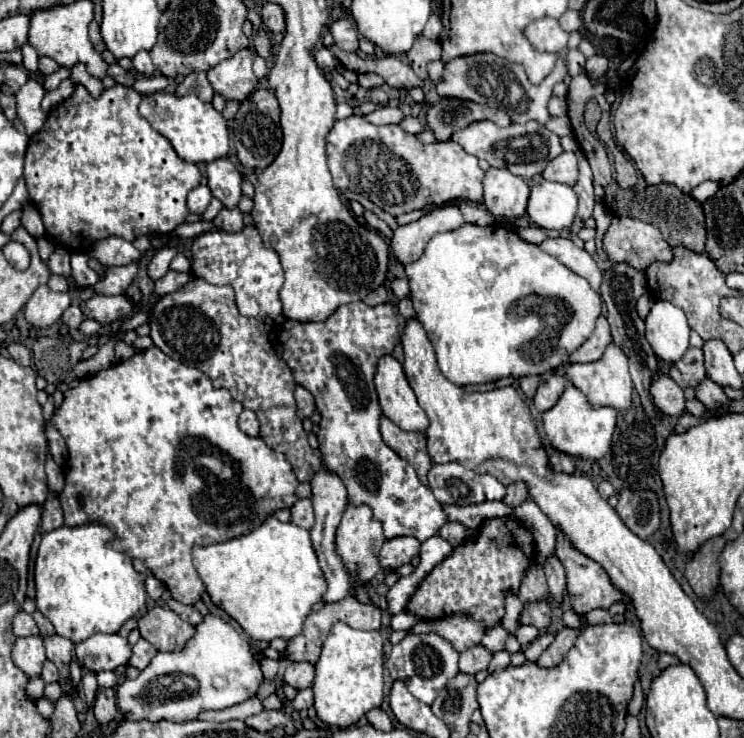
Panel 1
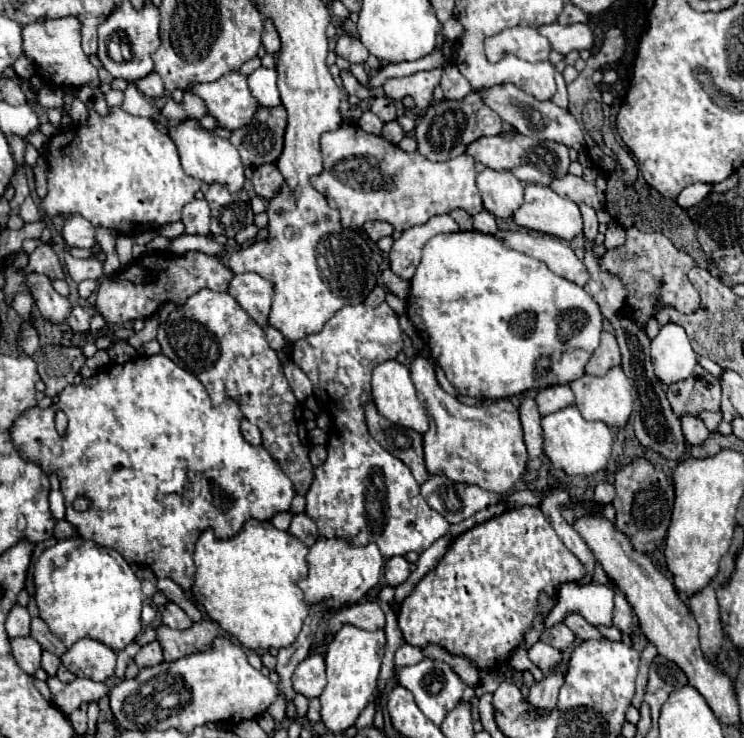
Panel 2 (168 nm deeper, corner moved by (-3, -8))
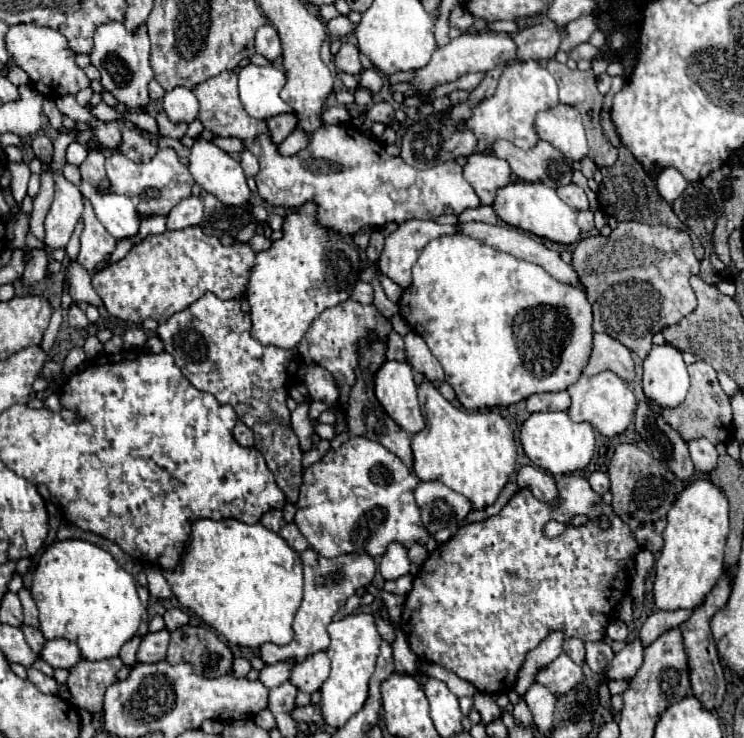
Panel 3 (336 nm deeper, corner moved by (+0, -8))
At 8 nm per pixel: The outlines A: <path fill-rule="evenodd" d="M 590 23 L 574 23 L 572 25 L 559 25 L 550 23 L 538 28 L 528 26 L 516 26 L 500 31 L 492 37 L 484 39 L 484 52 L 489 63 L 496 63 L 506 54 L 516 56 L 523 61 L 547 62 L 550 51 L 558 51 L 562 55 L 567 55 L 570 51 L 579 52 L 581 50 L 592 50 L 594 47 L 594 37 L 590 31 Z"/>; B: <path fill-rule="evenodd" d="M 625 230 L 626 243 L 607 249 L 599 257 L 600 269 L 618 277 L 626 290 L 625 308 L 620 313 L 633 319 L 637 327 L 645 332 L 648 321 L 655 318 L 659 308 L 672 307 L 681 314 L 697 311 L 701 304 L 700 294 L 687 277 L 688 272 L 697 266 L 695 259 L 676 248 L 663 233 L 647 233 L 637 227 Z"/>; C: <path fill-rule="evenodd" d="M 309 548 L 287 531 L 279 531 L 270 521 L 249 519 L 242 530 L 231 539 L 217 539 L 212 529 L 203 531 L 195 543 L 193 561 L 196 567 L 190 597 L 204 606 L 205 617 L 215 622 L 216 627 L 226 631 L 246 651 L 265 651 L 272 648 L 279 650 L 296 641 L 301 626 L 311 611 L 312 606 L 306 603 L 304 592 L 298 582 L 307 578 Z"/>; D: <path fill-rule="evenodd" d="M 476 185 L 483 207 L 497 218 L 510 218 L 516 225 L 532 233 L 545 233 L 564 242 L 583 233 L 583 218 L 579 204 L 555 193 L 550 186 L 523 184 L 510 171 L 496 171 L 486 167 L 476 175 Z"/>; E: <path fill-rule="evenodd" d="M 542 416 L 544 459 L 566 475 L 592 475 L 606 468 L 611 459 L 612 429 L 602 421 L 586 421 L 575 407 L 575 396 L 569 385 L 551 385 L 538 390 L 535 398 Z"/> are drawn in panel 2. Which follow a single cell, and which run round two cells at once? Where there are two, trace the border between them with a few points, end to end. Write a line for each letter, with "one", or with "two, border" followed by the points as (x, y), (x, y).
A: two, border (537, 28), (545, 38), (553, 49)
B: one
C: one
D: two, border (525, 184), (523, 186), (523, 201), (511, 216)
E: two, border (574, 406), (565, 406), (542, 416)

